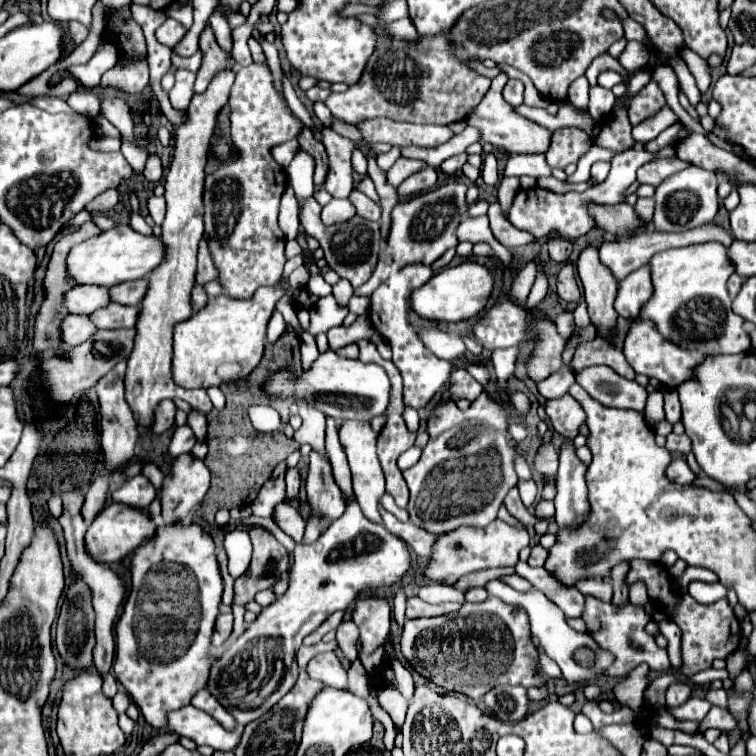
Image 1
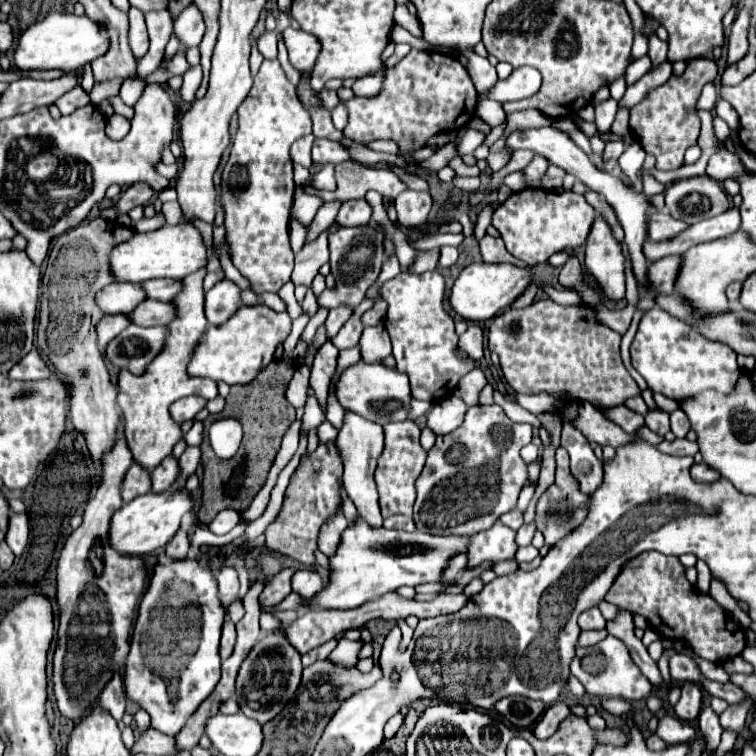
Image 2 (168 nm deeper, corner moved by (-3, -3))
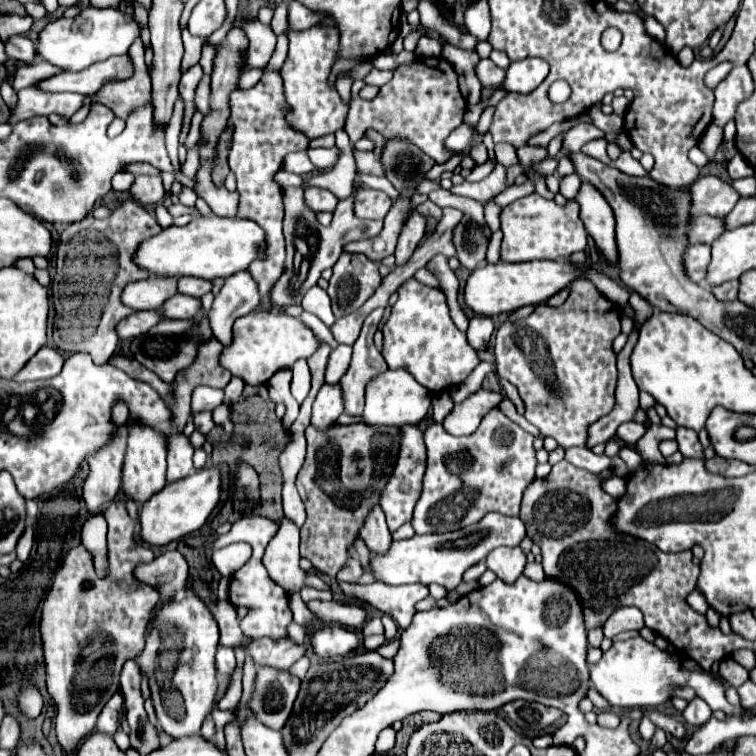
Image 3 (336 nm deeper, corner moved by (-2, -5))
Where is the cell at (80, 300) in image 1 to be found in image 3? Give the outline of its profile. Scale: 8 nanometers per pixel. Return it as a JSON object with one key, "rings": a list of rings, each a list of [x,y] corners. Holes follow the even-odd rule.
{"rings":[[[149,277],[149,279],[133,281],[125,285],[121,293],[121,303],[135,311],[157,309],[159,305],[163,305],[167,297],[177,293],[175,289],[177,289],[175,277],[171,281],[167,281],[167,277]]]}

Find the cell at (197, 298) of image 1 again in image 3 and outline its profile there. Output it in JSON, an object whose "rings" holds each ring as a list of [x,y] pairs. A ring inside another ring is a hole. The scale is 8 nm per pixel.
{"rings":[[[239,271],[233,277],[227,277],[225,285],[213,299],[211,311],[207,313],[213,335],[223,345],[229,345],[233,321],[253,311],[259,305],[259,299],[261,295],[247,271]]]}

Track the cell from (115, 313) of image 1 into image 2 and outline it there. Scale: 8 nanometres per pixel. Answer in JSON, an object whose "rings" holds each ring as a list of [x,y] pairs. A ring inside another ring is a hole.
{"rings":[[[146,299],[128,317],[132,319],[134,325],[140,325],[140,327],[168,325],[176,317],[176,307],[172,307],[172,303],[164,303],[164,301],[156,301],[156,299]]]}

